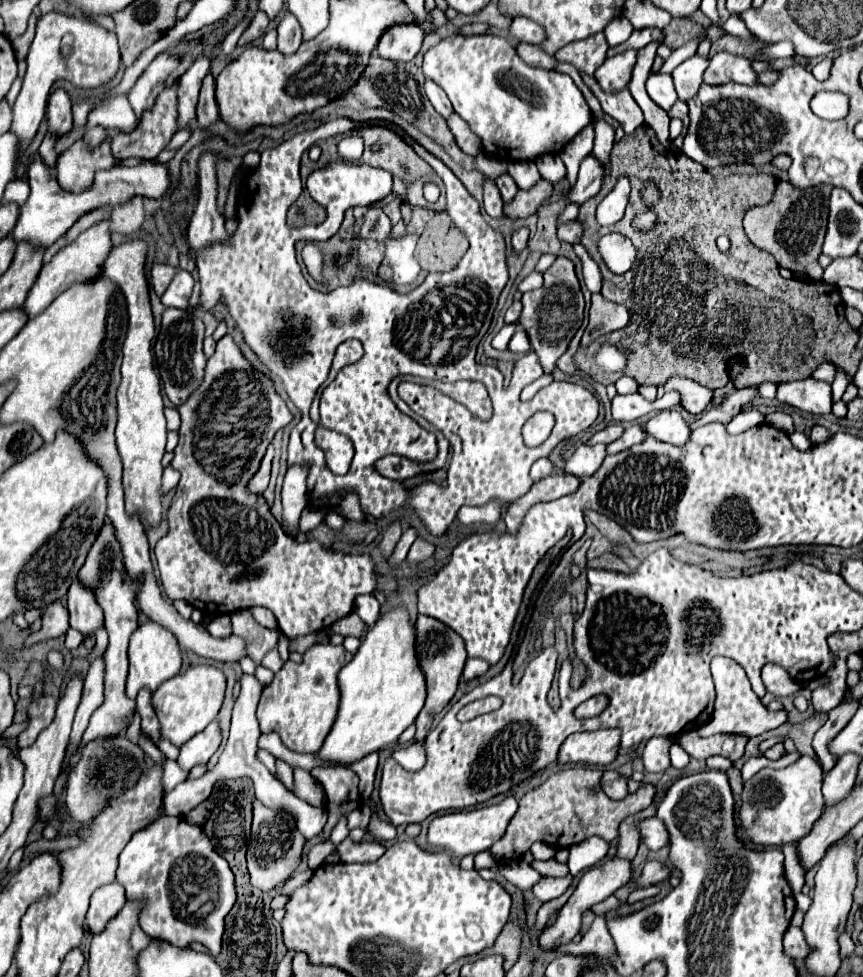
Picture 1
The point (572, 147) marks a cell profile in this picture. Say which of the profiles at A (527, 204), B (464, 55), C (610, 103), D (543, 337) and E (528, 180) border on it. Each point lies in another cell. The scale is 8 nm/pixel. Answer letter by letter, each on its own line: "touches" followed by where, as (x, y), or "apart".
A: apart
B: touches (574, 135)
C: apart
D: apart
E: apart

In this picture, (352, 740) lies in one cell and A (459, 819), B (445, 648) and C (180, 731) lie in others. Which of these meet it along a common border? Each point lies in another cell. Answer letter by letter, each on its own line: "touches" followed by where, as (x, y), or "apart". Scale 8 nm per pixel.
A: apart
B: touches (423, 673)
C: apart

